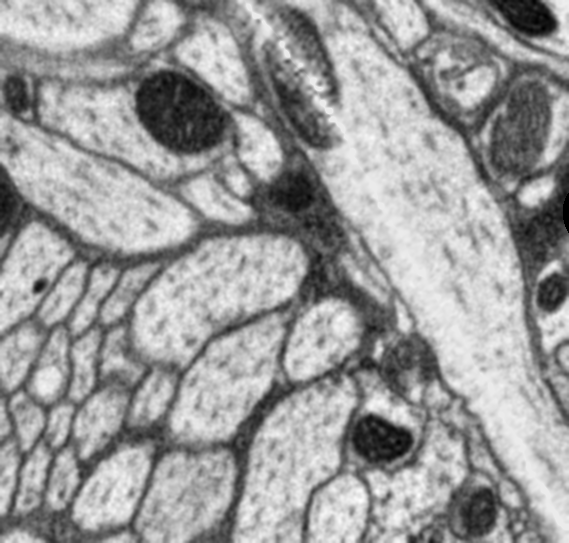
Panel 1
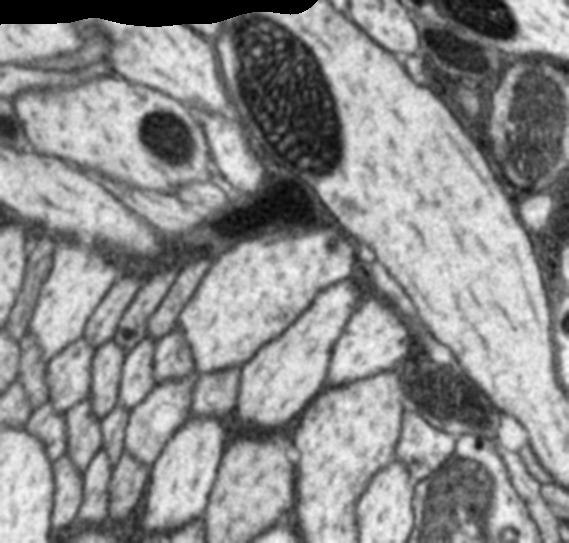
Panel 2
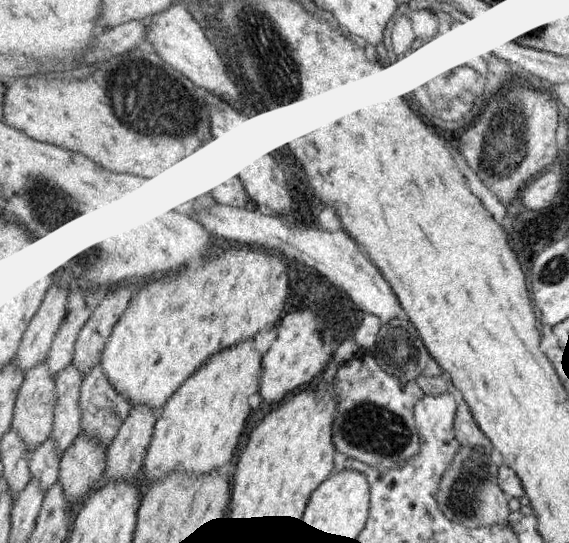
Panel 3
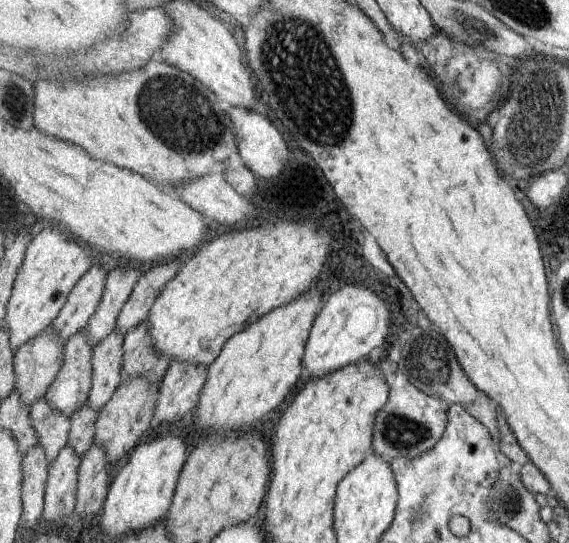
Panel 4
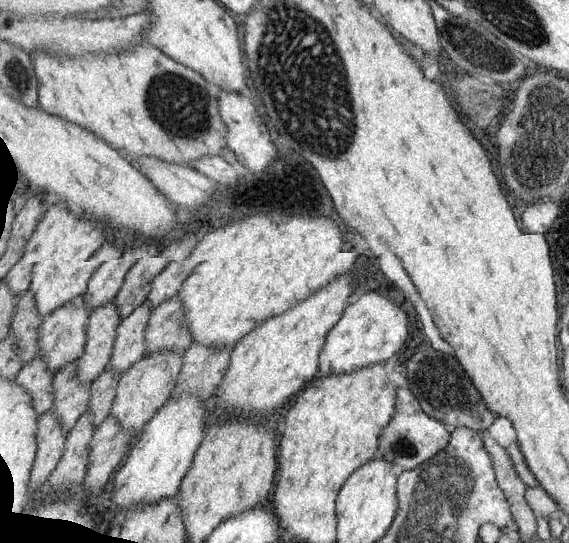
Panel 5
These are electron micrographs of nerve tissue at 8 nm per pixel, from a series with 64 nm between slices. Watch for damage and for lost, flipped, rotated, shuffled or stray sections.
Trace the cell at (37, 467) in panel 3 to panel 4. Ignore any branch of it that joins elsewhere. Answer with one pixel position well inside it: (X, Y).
(85, 422)

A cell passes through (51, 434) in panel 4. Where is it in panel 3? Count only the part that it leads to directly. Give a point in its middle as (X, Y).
(17, 459)

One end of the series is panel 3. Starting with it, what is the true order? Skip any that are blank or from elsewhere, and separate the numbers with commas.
3, 1, 4, 5, 2

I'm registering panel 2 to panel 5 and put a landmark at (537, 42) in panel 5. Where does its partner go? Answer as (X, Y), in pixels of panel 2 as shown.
(519, 39)

